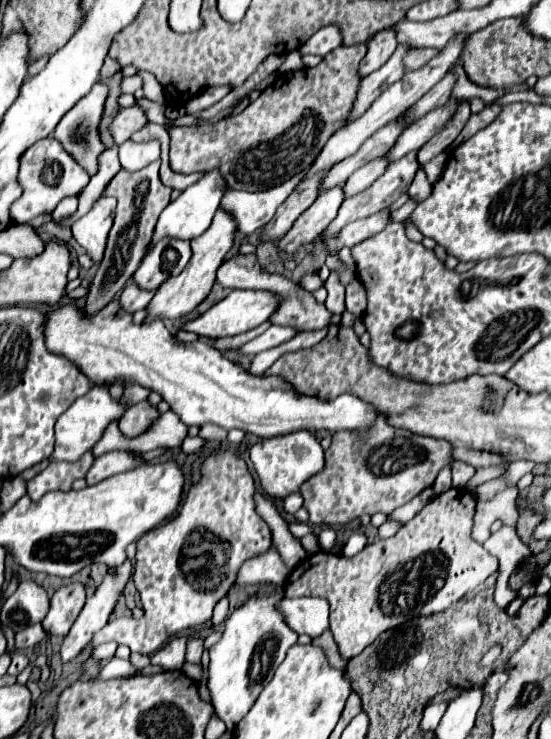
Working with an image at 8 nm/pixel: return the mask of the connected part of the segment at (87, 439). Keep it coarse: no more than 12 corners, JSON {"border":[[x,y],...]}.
{"border":[[92,386],[56,422],[52,460],[74,462],[124,414]]}

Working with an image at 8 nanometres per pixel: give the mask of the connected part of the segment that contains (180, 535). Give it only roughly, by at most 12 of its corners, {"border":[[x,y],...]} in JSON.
{"border":[[214,450],[136,544],[142,620],[92,640],[150,656],[212,618],[272,544],[254,480]]}

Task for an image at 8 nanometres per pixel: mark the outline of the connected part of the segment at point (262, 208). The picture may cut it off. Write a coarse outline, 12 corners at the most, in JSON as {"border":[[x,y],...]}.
{"border":[[308,168],[278,188],[228,192],[222,208],[240,232],[252,234],[272,220]]}

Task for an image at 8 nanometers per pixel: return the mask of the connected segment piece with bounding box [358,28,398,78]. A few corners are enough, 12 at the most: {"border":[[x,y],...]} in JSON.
{"border":[[392,30],[378,32],[368,42],[358,76],[378,70],[396,50]]}

